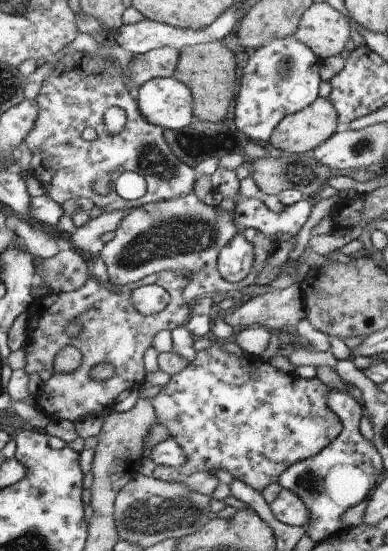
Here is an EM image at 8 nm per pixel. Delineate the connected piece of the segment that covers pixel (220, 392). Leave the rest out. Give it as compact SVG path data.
M213 338L211 341L214 341L211 348L198 352L197 360L173 375L168 385L154 397L156 419L169 426L171 436L187 454L187 466L181 468L183 476L205 470L227 470L232 477L261 493L269 484L279 483L281 474L289 466L315 457L329 446L342 424L329 408L328 388L319 378L305 380L294 373L285 374L269 361L264 362L246 353L229 355L223 348L224 341Z

